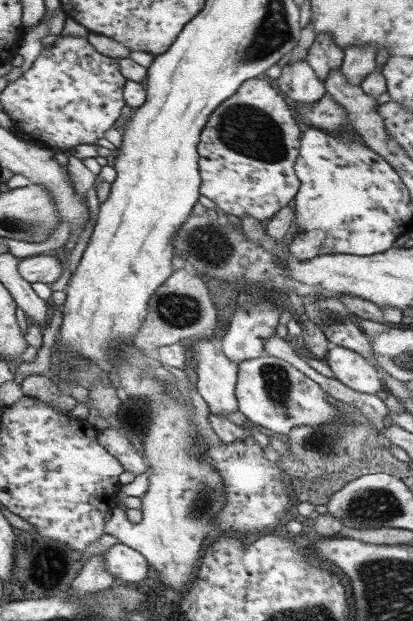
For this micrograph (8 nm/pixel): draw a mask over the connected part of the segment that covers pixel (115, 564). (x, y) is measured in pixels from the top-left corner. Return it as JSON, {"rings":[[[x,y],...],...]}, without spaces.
{"rings":[[[118,543],[103,554],[107,571],[116,579],[141,584],[148,576],[149,563],[143,554]]]}

